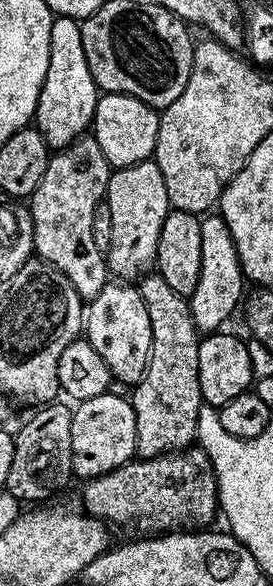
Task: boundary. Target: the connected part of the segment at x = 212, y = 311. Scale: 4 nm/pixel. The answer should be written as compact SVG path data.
M206 214L201 217L200 226L200 282L196 290L188 297L192 318L196 322L199 333L209 334L219 331L222 324L234 312L234 307L244 300L244 277L242 263L236 250L236 242L232 238L232 230L228 228L221 214Z

